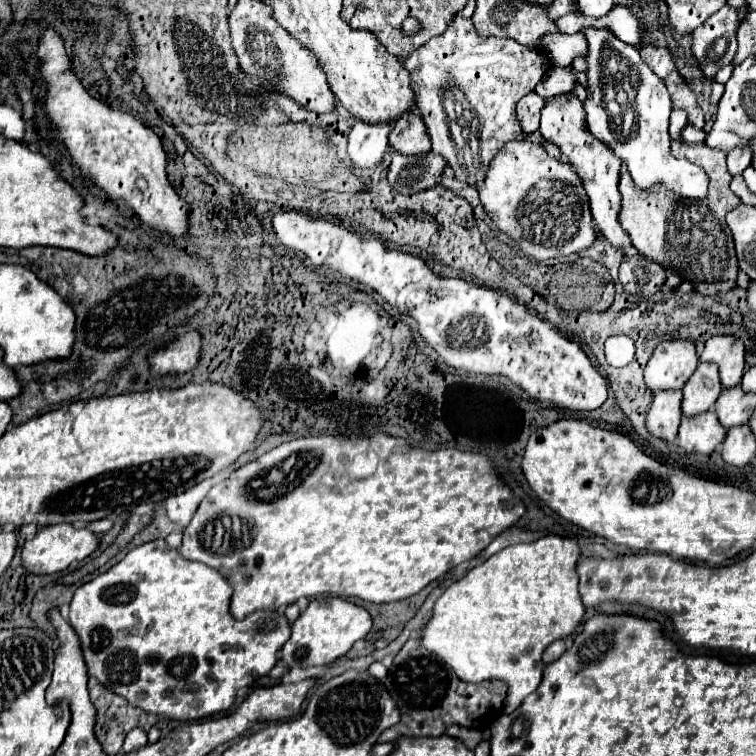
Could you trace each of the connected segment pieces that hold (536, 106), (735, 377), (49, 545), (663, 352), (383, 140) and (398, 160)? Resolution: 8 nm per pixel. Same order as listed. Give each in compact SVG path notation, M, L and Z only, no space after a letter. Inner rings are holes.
M536 92L526 94L518 104L516 104L516 112L518 112L518 120L522 124L522 130L526 134L532 134L538 130L538 122L540 122L540 110L544 106L544 98L540 98Z
M712 336L700 354L700 362L718 364L724 388L740 386L744 370L744 344L736 336Z
M72 524L46 526L36 532L34 538L26 540L22 546L22 566L30 574L54 574L66 570L72 562L80 562L98 548L100 538L86 528L76 528Z
M690 340L660 342L646 364L644 382L652 392L682 390L698 366L698 354Z
M356 120L348 136L348 156L356 168L372 168L382 162L392 124L366 124Z
M394 152L388 182L400 194L416 194L436 186L444 166L444 158L434 152L424 156L402 156Z

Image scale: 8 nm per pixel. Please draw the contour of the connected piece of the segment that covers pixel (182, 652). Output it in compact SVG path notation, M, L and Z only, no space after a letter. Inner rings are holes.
M158 538L154 542L146 542L146 544L132 548L110 570L98 574L90 582L78 586L78 590L74 592L74 598L70 602L70 616L68 618L70 618L70 626L80 636L82 654L84 654L84 662L88 666L90 676L94 676L108 690L114 690L114 694L120 694L122 698L126 698L132 706L138 706L138 708L142 708L150 714L156 714L156 716L164 716L168 720L188 722L188 720L200 720L200 718L206 718L206 716L212 716L218 712L226 712L236 702L236 694L240 688L252 686L260 676L264 676L272 670L272 666L278 660L278 650L290 638L290 626L288 626L288 620L284 618L284 614L262 610L262 612L254 612L254 614L246 616L244 620L230 618L230 612L228 612L230 596L232 596L232 586L228 584L228 580L220 572L214 572L210 566L206 566L202 562L184 560L178 554L178 550L166 546L166 542L162 538Z

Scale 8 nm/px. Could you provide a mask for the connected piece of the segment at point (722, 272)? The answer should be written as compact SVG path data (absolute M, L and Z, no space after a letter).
M672 140L672 154L676 158L690 160L702 166L710 178L708 196L702 200L688 200L676 194L666 194L666 190L640 190L626 166L620 172L620 192L622 192L622 210L620 222L622 228L630 234L634 248L646 258L658 262L666 272L688 280L694 290L702 296L726 294L736 286L738 276L738 258L734 250L734 240L730 228L724 220L726 212L740 204L740 198L730 190L730 172L726 168L726 152L712 150L706 144L688 146L682 140Z

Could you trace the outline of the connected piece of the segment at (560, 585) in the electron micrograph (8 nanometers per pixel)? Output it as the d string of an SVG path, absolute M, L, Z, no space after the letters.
M554 534L542 536L530 544L514 544L490 556L480 566L472 568L462 580L448 586L448 590L434 604L432 618L420 628L420 644L440 656L464 682L482 682L500 678L508 684L504 712L514 712L542 680L542 652L556 640L574 634L586 620L586 606L578 594L578 576L574 566L580 550L574 540Z

